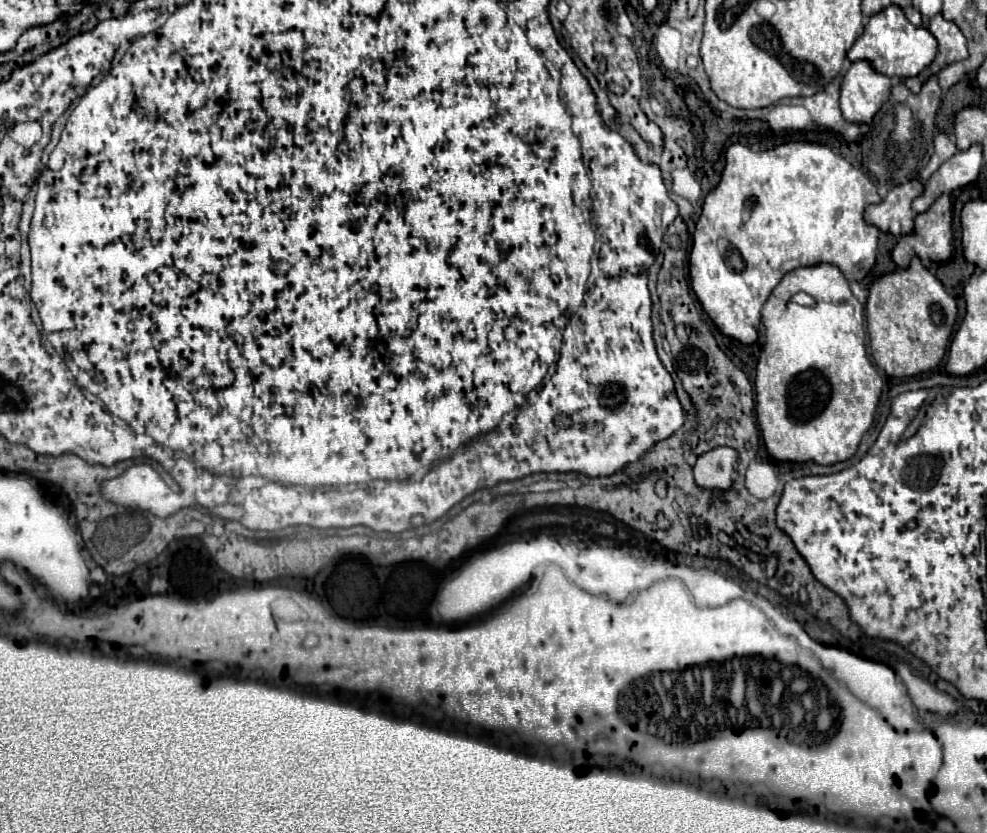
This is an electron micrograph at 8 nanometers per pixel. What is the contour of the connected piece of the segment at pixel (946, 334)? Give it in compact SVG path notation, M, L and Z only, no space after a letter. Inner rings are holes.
M915 256L909 268L885 274L871 284L865 316L875 364L889 376L909 378L941 364L957 320L957 304Z

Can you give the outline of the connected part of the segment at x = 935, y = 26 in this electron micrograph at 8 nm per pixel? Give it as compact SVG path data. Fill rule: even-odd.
M937 14L929 20L929 30L939 42L939 52L937 52L935 60L931 62L931 66L927 66L919 76L905 80L907 88L915 94L921 90L923 82L927 82L941 68L945 68L951 62L967 58L967 42L965 42L965 36L961 34L961 30L955 22L947 22L941 14Z

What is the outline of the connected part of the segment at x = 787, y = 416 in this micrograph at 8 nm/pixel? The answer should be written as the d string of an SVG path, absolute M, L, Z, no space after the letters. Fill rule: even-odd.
M831 264L797 268L785 274L777 288L771 292L769 300L761 310L761 320L767 332L755 376L755 410L767 452L777 460L811 460L823 466L831 466L853 458L863 434L873 422L883 380L867 358L863 304L857 298L853 298L847 278L837 266ZM797 292L811 294L817 300L817 306L807 308L791 302L791 296Z

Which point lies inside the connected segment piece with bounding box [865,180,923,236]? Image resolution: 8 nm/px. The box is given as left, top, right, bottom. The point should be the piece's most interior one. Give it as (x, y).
(894, 214)

